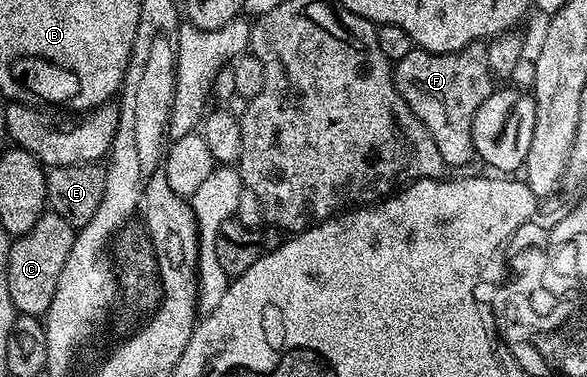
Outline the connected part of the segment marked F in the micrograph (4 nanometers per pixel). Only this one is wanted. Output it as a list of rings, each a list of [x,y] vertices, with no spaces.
[[[472,44],[453,54],[433,54],[429,50],[413,48],[405,60],[394,63],[393,77],[405,104],[409,104],[417,120],[425,124],[429,136],[433,136],[433,144],[437,144],[437,152],[441,152],[444,167],[463,166],[476,157],[473,116],[477,116],[477,108],[489,100],[493,89],[487,55],[478,45]]]

